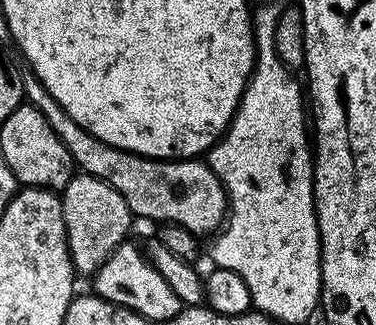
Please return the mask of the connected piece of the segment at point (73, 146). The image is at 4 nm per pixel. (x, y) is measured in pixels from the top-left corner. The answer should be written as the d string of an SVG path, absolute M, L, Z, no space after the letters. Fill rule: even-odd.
M32 73L22 74L25 86L25 99L55 129L55 137L67 145L74 164L84 174L93 175L104 183L110 183L127 201L134 216L142 215L145 219L161 219L162 224L177 223L187 228L198 237L209 237L224 224L227 218L227 196L225 186L217 174L209 168L208 162L191 159L148 159L146 155L136 155L118 147L99 141L83 125L71 121L65 110L43 89L43 85Z

